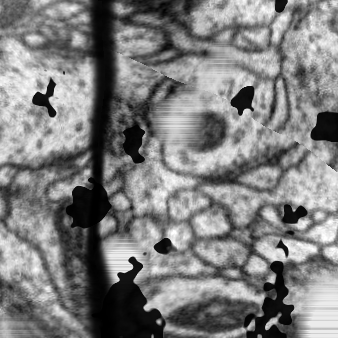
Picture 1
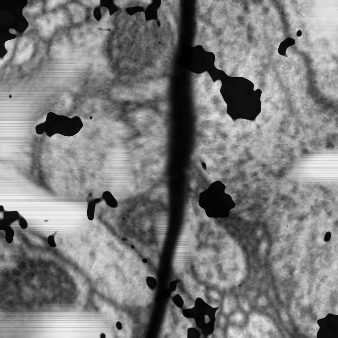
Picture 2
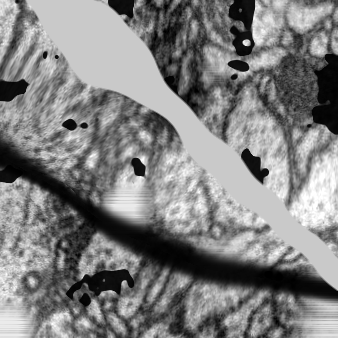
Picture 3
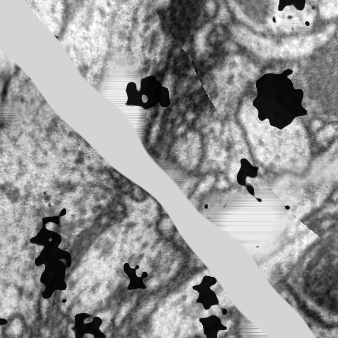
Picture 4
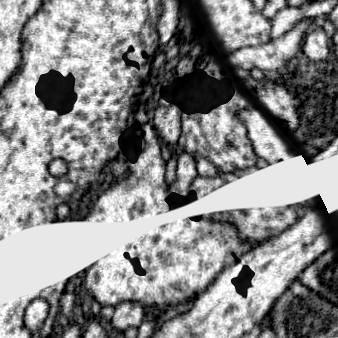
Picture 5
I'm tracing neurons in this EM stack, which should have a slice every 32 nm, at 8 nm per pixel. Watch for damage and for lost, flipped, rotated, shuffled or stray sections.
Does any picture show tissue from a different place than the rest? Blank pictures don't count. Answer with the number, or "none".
1

